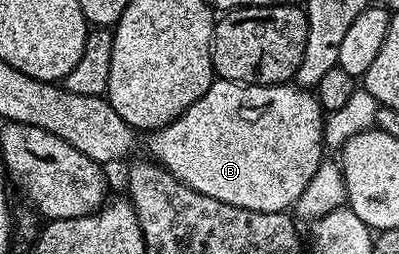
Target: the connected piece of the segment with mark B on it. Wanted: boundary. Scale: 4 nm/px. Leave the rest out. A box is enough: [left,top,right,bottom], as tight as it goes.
[145,79,325,213]

